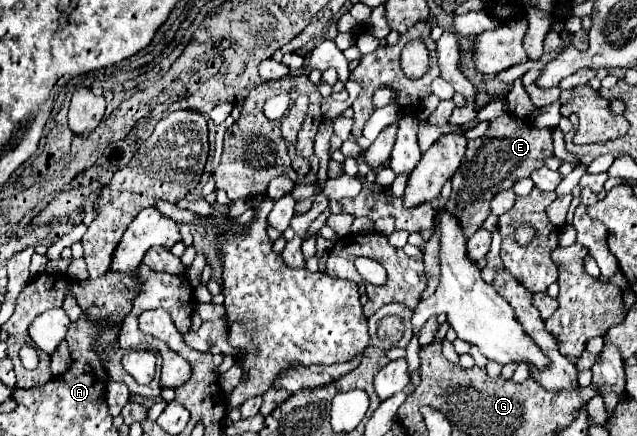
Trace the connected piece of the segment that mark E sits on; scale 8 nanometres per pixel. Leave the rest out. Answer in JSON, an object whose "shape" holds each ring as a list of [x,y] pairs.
{"shape":[[[513,114],[491,120],[489,130],[481,138],[469,140],[463,162],[451,178],[453,192],[447,200],[447,210],[461,220],[467,236],[471,236],[491,214],[491,198],[501,190],[509,190],[517,180],[529,178],[533,170],[543,166],[547,156],[553,156],[549,128],[535,128],[529,122],[517,120]]]}

